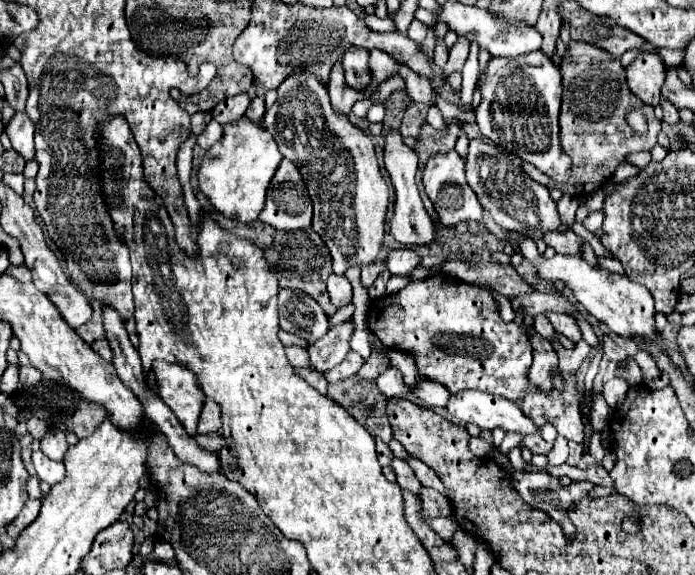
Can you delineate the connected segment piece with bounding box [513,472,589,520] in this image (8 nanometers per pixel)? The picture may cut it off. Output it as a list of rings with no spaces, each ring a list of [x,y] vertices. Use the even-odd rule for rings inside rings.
[[[523,472],[521,478],[513,478],[513,488],[521,498],[551,514],[553,520],[561,520],[573,502],[587,496],[587,486],[589,482],[573,482],[569,488],[563,488],[557,478],[545,472]]]

